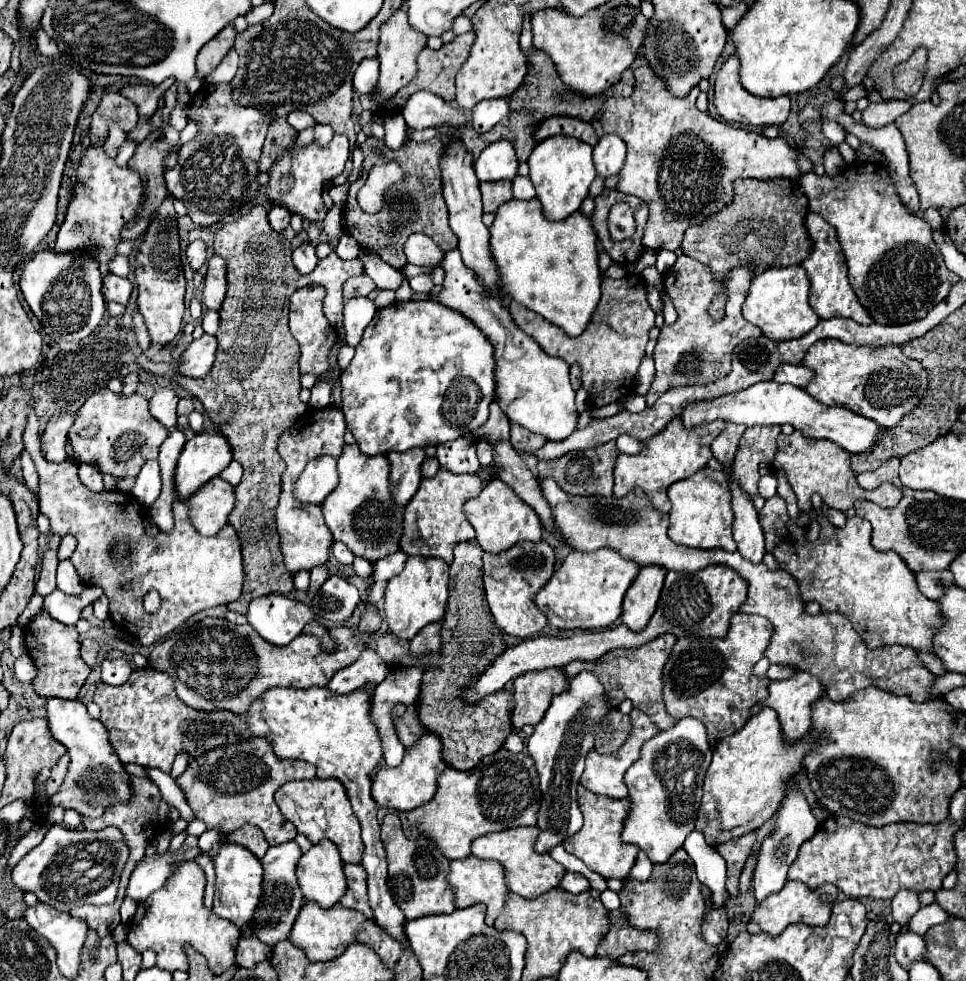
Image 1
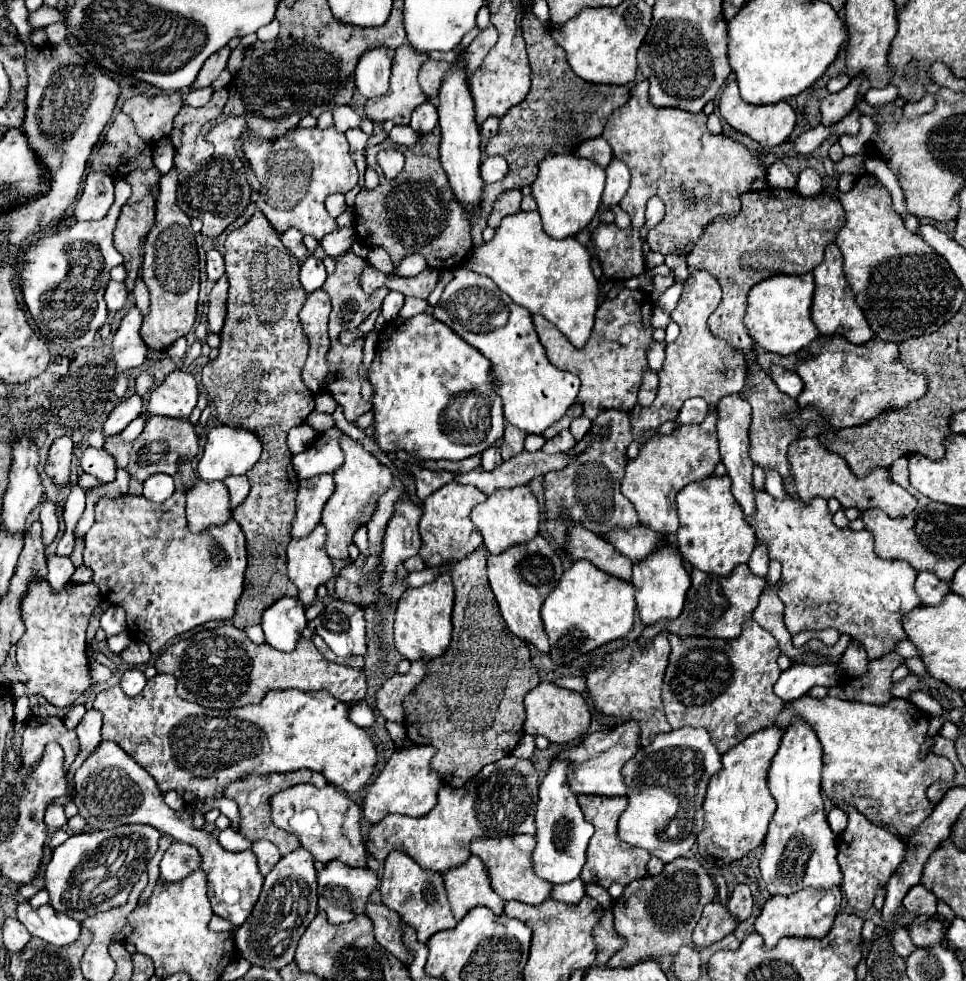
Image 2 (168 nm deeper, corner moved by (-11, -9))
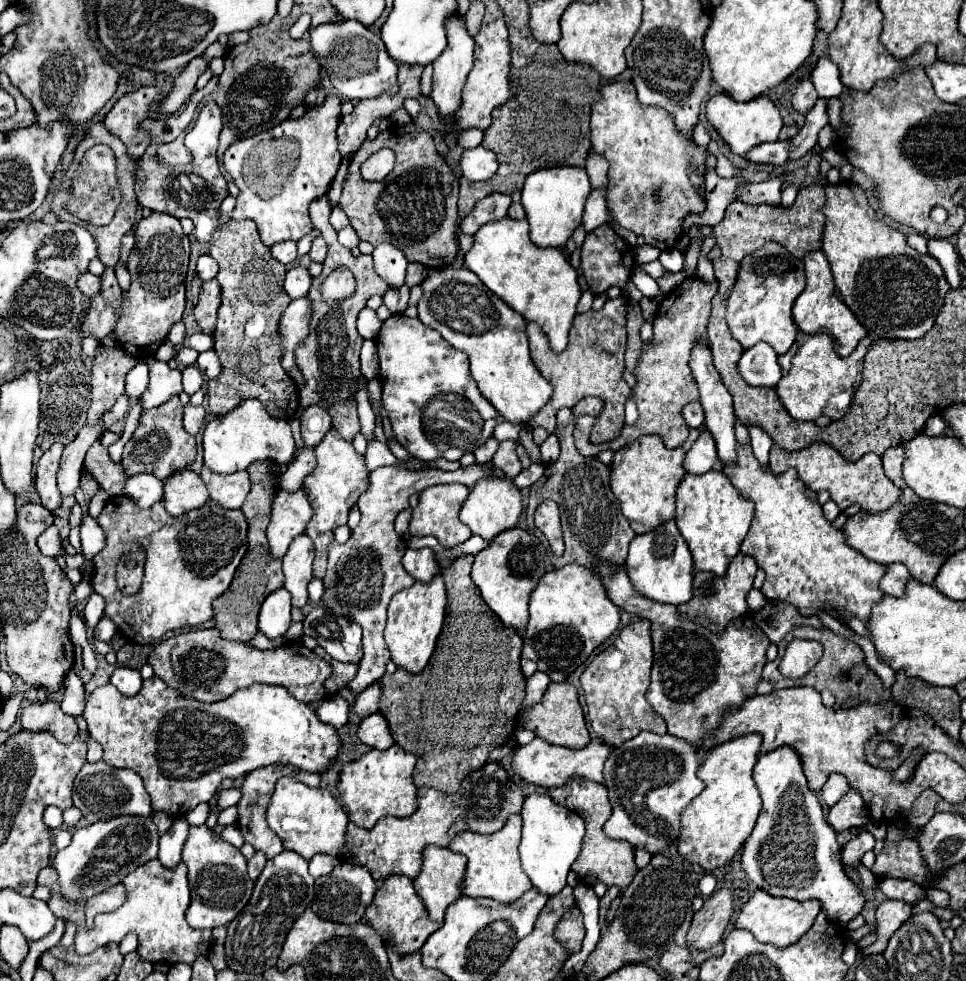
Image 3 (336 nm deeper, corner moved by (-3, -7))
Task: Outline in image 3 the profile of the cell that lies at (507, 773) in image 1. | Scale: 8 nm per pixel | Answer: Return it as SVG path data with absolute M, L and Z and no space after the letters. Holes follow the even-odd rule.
M489 762L481 770L465 776L457 794L445 794L435 788L419 788L417 800L417 812L409 818L381 818L371 830L349 822L345 836L347 846L341 858L351 864L367 866L375 880L383 880L389 874L405 874L409 878L417 878L423 866L423 850L427 846L435 844L445 848L459 832L465 830L477 834L491 834L501 830L509 816L521 814L525 794L499 762Z

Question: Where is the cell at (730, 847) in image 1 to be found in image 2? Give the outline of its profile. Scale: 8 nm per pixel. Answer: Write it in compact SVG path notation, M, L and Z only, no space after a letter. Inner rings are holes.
M737 884L733 888L733 892L729 894L729 902L727 902L727 910L739 920L747 920L751 916L751 906L753 906L753 896L747 884Z

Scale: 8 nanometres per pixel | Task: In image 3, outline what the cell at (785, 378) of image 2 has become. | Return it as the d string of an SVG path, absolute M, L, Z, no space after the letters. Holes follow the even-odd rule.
M761 342L745 350L739 360L739 372L751 386L769 386L775 388L781 380L781 366L777 362L775 350Z

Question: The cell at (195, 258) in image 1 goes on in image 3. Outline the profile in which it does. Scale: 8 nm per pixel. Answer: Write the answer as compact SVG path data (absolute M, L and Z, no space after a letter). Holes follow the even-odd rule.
M203 254L199 260L197 260L197 274L201 280L213 280L217 276L217 262L209 256L209 254Z

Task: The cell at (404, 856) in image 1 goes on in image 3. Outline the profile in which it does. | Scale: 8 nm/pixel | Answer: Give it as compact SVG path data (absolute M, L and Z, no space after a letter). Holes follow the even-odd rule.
M391 874L385 880L381 880L381 886L377 888L375 898L365 912L365 920L383 938L391 938L393 946L397 946L397 952L405 952L405 954L417 952L423 946L423 942L429 938L429 934L433 934L435 930L441 928L439 922L433 922L429 918L429 912L423 904L423 900L417 896L417 892L413 888L413 880L403 874Z

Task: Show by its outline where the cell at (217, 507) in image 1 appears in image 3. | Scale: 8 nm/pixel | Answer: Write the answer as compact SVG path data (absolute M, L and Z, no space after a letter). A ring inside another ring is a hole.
M181 470L165 480L163 502L171 516L181 516L189 510L203 508L209 500L211 496L205 482L193 470Z

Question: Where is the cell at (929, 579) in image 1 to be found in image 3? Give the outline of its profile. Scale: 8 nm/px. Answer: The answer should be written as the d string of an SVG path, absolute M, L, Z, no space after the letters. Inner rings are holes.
M891 564L887 574L881 578L881 590L889 596L903 596L905 586L911 578L913 576L905 564Z

